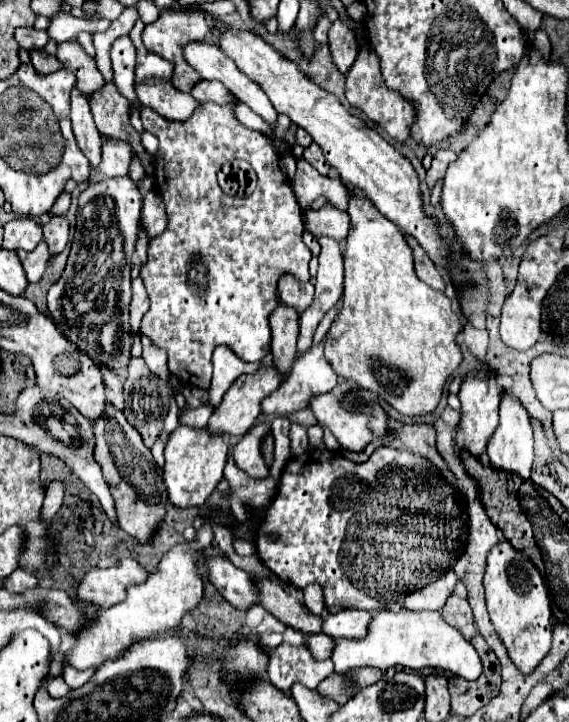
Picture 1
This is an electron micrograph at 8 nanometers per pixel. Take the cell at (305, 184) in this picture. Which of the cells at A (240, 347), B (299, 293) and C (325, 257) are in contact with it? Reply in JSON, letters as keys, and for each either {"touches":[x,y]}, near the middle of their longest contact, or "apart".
{"A":{"touches":[295,195]},"B":"apart","C":"apart"}

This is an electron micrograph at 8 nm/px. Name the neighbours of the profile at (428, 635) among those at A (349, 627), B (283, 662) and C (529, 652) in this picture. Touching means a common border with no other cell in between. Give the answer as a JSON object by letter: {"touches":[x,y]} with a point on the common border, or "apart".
{"A":{"touches":[363,636]},"B":{"touches":[333,664]},"C":"apart"}

